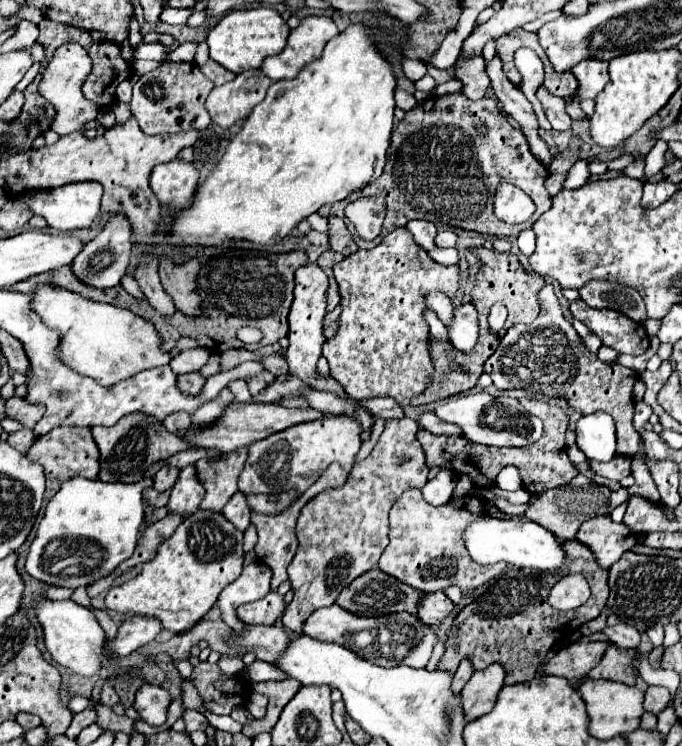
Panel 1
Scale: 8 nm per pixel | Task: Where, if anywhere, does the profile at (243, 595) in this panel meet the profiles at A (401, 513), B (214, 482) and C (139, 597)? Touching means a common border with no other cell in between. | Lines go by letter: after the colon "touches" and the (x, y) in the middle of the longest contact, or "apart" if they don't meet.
A: apart
B: apart
C: touches (228, 584)

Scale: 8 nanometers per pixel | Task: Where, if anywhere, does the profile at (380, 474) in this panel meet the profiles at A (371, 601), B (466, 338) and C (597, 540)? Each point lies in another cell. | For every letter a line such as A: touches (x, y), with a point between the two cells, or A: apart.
A: touches (353, 581)
B: apart
C: apart

